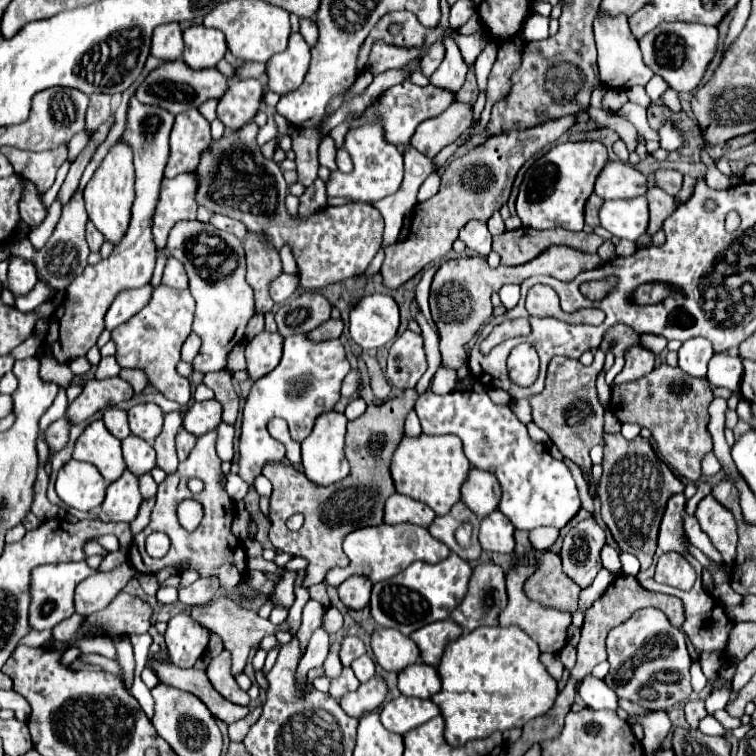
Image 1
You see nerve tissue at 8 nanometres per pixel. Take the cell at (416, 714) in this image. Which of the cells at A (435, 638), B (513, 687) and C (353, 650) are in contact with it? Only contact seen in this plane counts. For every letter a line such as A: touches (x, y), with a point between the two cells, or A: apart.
A: apart
B: touches (436, 706)
C: apart

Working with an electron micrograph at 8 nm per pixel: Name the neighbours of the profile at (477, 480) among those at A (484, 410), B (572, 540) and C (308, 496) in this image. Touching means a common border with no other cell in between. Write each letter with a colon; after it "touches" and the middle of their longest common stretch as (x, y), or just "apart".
A: touches (496, 478)
B: apart
C: apart

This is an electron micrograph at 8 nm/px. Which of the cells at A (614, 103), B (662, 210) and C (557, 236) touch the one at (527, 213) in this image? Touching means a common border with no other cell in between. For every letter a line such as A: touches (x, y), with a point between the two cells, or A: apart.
A: apart
B: apart
C: touches (551, 228)

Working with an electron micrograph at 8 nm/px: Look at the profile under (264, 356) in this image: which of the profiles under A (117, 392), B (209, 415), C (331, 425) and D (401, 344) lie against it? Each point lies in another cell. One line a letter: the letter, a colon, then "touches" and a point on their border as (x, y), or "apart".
A: apart
B: apart
C: apart
D: apart

